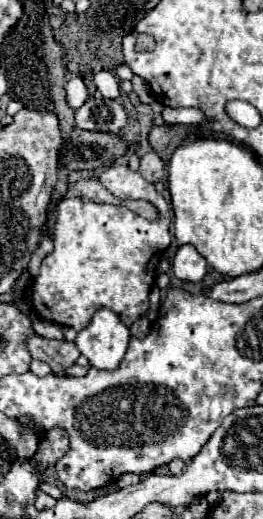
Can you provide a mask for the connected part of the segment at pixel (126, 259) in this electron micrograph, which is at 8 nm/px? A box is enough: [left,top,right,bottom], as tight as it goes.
[32,166,170,330]

